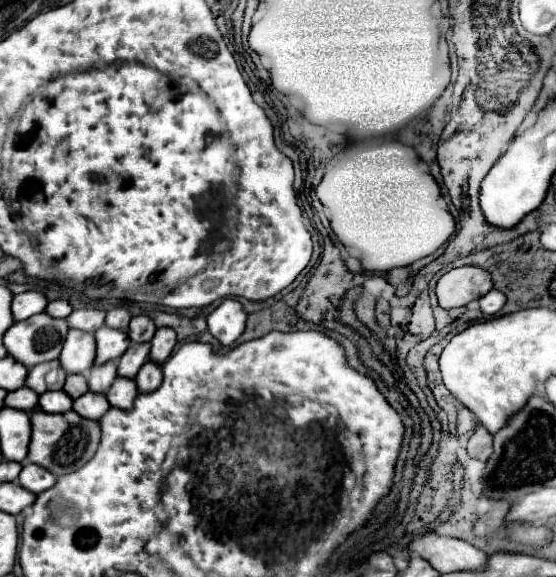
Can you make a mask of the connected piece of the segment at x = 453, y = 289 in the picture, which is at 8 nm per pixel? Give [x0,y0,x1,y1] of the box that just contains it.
[436,267,492,309]

